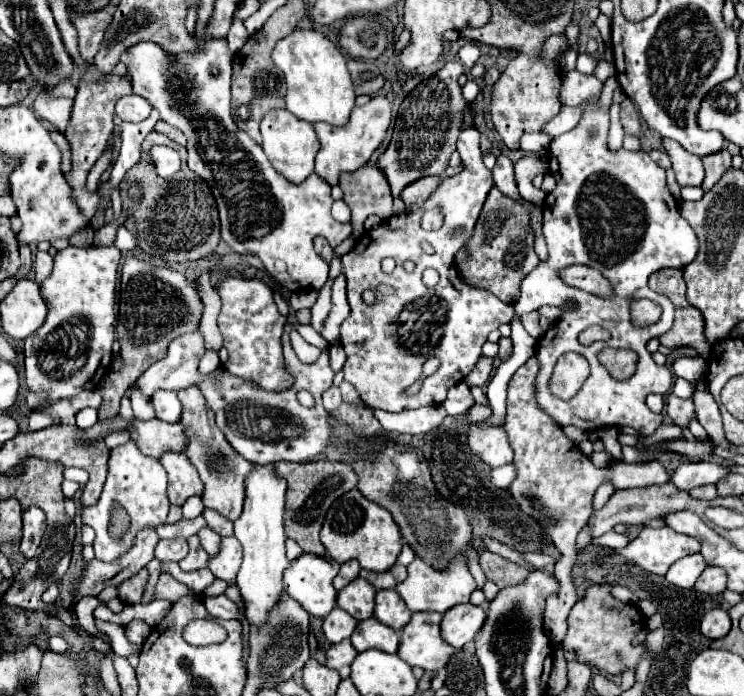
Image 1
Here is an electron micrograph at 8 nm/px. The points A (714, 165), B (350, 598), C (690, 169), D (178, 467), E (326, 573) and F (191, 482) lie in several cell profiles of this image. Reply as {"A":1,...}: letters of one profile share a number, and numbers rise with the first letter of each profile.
{"A":1,"B":2,"C":3,"D":4,"E":5,"F":4}

